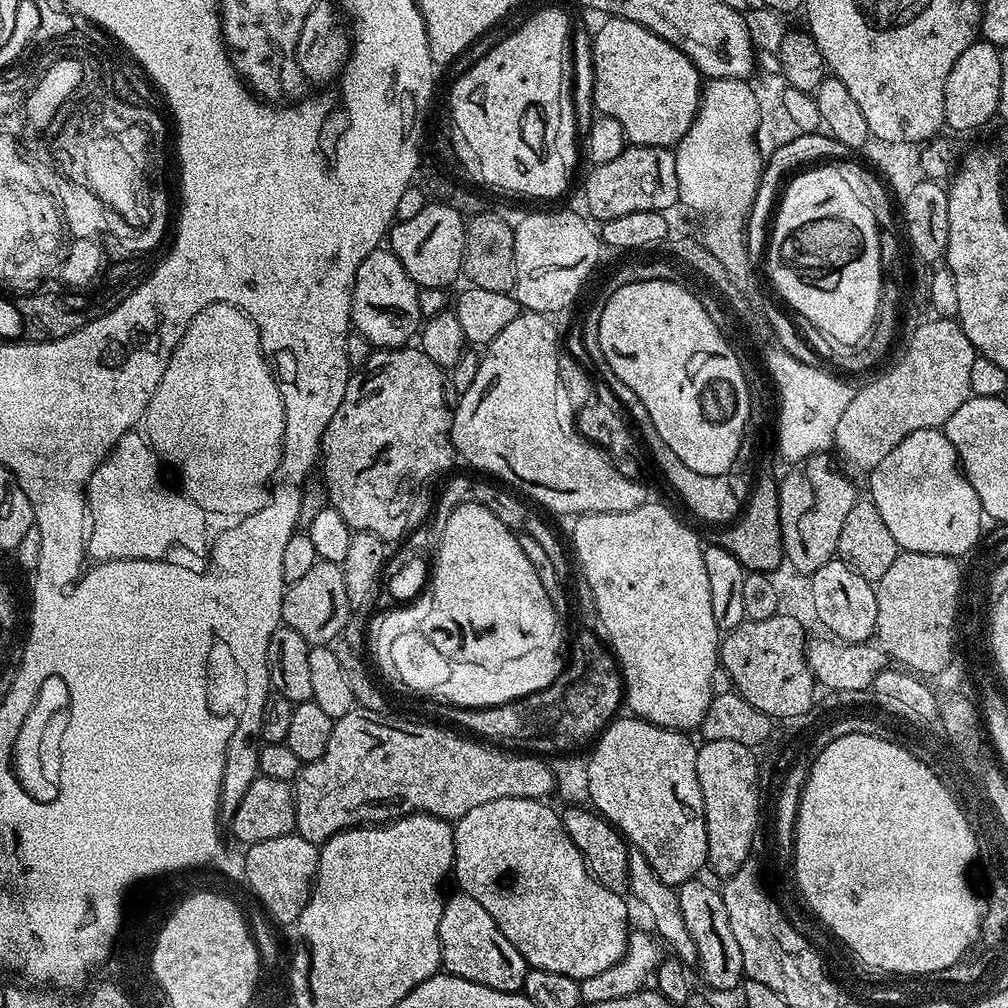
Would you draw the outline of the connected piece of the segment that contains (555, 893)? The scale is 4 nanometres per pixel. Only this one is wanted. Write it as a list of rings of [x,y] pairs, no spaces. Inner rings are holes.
[[[504,797],[496,801],[485,802],[483,806],[474,806],[470,814],[466,814],[462,819],[455,821],[454,824],[454,842],[456,843],[456,859],[454,861],[454,880],[458,883],[459,891],[465,892],[474,902],[482,902],[482,910],[494,918],[498,930],[510,938],[510,946],[522,954],[522,958],[528,964],[529,968],[538,970],[554,970],[554,974],[566,974],[575,980],[585,980],[594,978],[594,974],[602,974],[602,970],[610,970],[624,957],[624,952],[628,948],[628,937],[630,927],[628,928],[628,904],[623,899],[621,893],[611,892],[602,882],[598,882],[595,876],[588,871],[584,864],[582,854],[574,842],[570,842],[570,834],[566,834],[564,823],[560,821],[560,812],[552,809],[550,803],[543,799],[531,800],[530,798]]]

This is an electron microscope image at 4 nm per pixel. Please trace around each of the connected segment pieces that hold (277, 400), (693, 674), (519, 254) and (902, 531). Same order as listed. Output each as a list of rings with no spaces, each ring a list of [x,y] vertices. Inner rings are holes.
[[[214,303],[186,326],[186,334],[182,334],[144,412],[142,432],[151,451],[176,471],[179,487],[199,508],[211,515],[243,518],[269,502],[269,485],[284,450],[285,419],[286,400],[280,395],[279,383],[260,345],[256,324],[240,308]]]
[[[646,502],[634,510],[625,512],[590,512],[579,517],[573,523],[576,525],[572,528],[572,548],[576,551],[576,560],[580,563],[583,578],[590,582],[593,590],[597,614],[600,616],[599,627],[604,628],[603,635],[622,673],[622,692],[626,697],[627,711],[641,720],[649,720],[651,724],[657,724],[663,728],[696,730],[699,729],[702,718],[706,718],[706,706],[710,706],[712,701],[710,678],[714,678],[714,670],[718,666],[722,633],[720,627],[714,622],[714,610],[710,610],[710,578],[706,578],[702,543],[700,544],[699,538],[670,509],[652,503]]]
[[[532,212],[520,221],[515,221],[514,295],[521,309],[553,314],[570,307],[579,298],[588,275],[595,270],[600,260],[602,249],[597,229],[592,229],[593,225],[581,216],[576,212]]]
[[[923,428],[914,430],[898,446],[882,458],[882,462],[870,473],[872,492],[870,499],[878,506],[878,514],[882,514],[882,522],[894,534],[894,542],[906,552],[921,552],[922,554],[938,554],[953,556],[963,552],[964,548],[973,551],[976,543],[981,543],[982,537],[978,530],[978,516],[982,511],[978,502],[978,494],[974,494],[974,486],[970,486],[964,475],[954,446],[948,440],[948,435],[940,428]]]

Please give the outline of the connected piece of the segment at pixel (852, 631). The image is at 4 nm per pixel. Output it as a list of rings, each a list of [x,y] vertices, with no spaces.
[[[839,558],[826,562],[816,572],[811,573],[816,620],[824,623],[825,633],[845,644],[863,644],[876,635],[878,622],[878,602],[873,581],[862,578],[850,565]]]

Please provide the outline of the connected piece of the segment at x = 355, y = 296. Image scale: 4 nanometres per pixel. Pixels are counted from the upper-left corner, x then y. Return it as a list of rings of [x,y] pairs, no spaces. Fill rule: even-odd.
[[[387,247],[375,248],[362,266],[358,266],[352,287],[352,328],[360,331],[377,349],[402,348],[417,335],[422,327],[420,315],[420,288]]]

